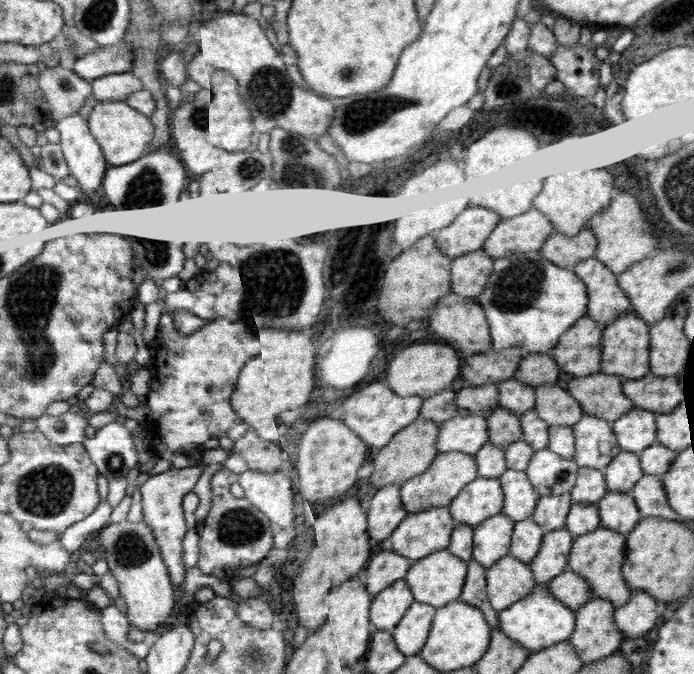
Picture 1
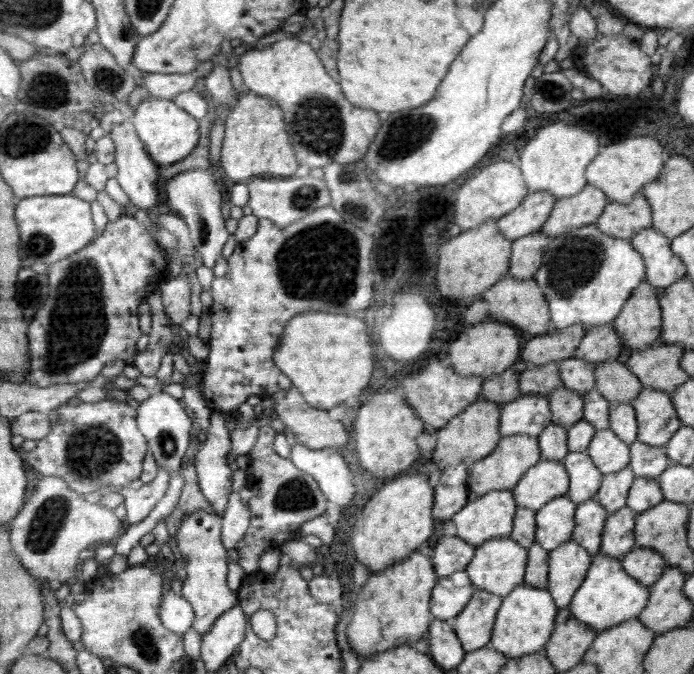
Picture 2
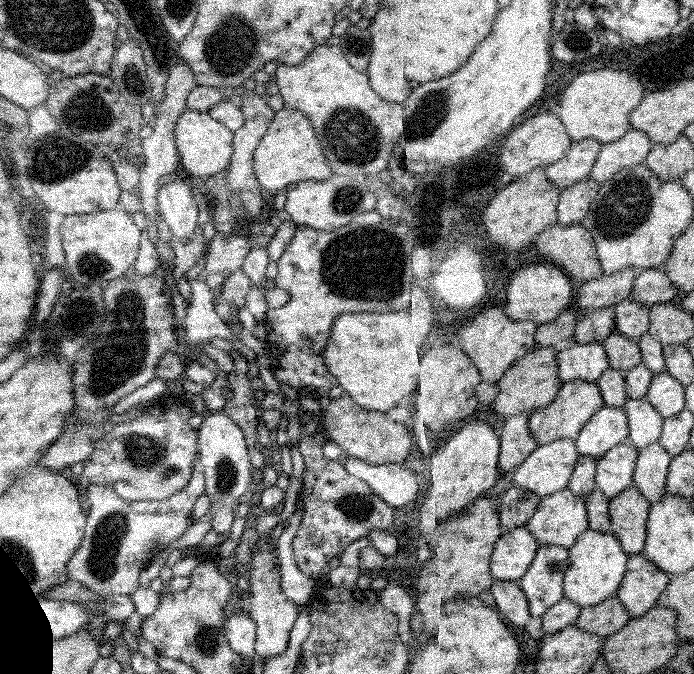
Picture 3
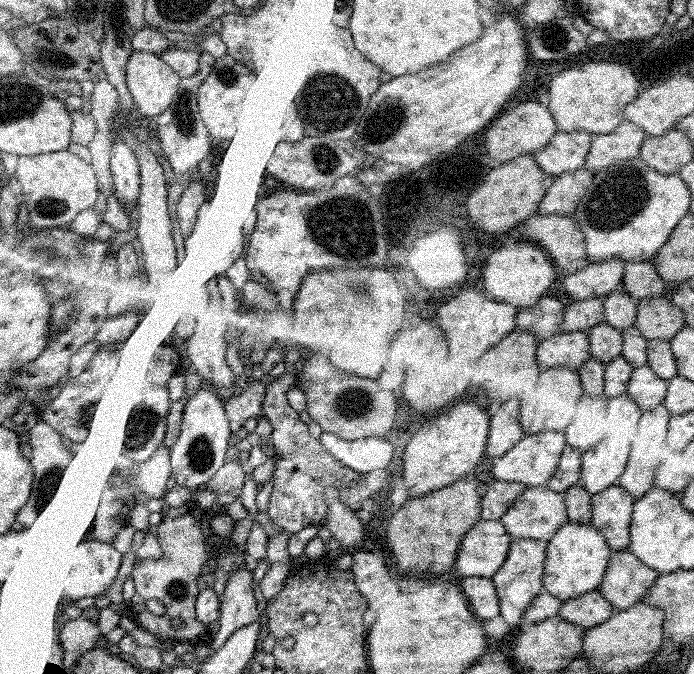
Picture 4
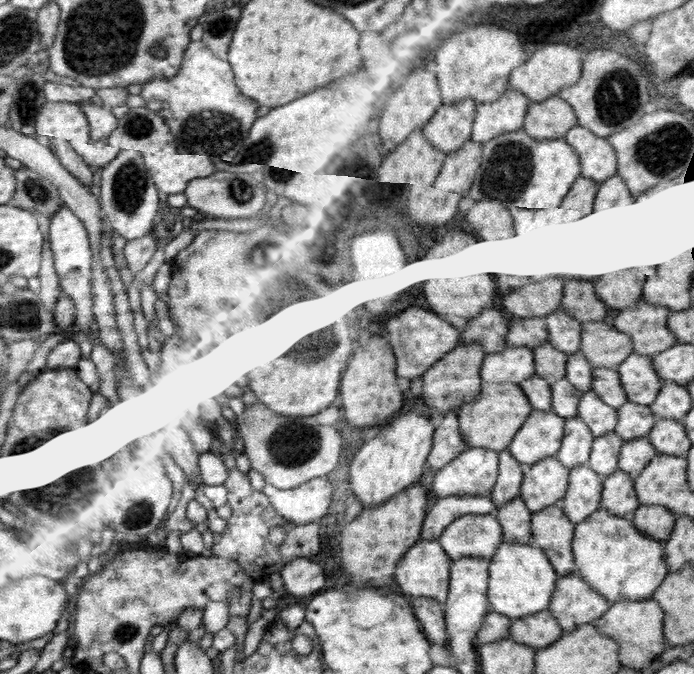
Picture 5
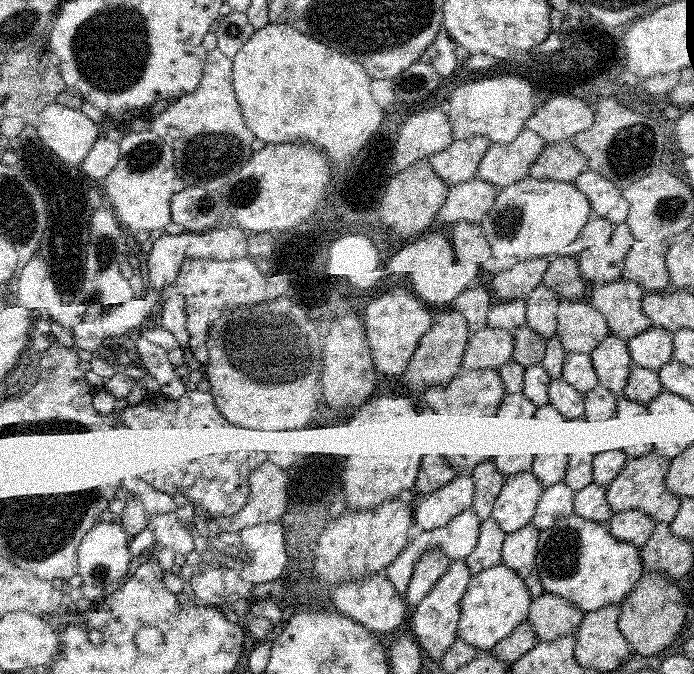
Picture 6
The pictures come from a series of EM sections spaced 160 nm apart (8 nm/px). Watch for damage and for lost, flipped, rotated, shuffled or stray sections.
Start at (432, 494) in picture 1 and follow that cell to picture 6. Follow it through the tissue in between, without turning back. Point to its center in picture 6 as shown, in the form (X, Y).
(469, 401)

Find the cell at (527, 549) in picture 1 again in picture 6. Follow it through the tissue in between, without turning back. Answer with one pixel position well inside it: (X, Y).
(557, 503)

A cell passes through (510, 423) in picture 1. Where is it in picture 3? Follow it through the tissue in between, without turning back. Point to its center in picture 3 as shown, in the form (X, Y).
(624, 354)

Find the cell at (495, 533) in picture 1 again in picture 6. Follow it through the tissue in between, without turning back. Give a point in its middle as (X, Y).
(518, 500)

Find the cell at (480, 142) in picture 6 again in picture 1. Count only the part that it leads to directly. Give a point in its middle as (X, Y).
(470, 233)

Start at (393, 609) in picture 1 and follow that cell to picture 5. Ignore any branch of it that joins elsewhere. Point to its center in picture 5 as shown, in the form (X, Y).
(424, 572)

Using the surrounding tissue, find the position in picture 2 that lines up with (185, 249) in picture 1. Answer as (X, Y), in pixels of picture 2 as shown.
(230, 212)

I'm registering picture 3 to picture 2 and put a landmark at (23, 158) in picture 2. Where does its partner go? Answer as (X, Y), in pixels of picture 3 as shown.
(64, 177)

